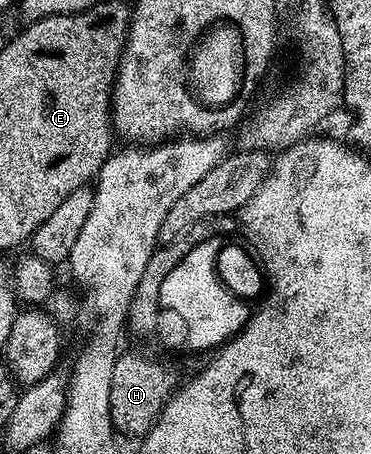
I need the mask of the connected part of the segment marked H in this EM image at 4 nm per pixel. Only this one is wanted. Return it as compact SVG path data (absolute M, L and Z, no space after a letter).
M119 353L112 368L112 392L110 393L110 415L115 431L126 434L145 434L154 427L162 409L170 401L176 389L174 370L165 366L150 354Z

